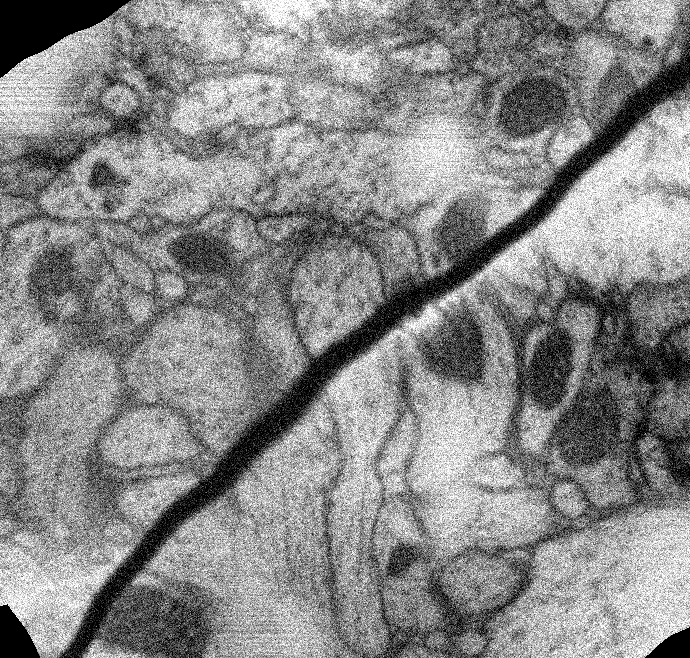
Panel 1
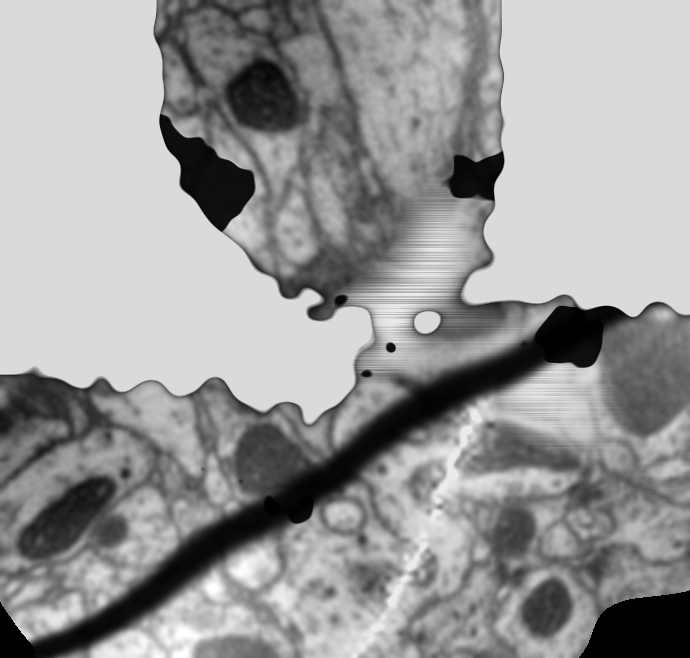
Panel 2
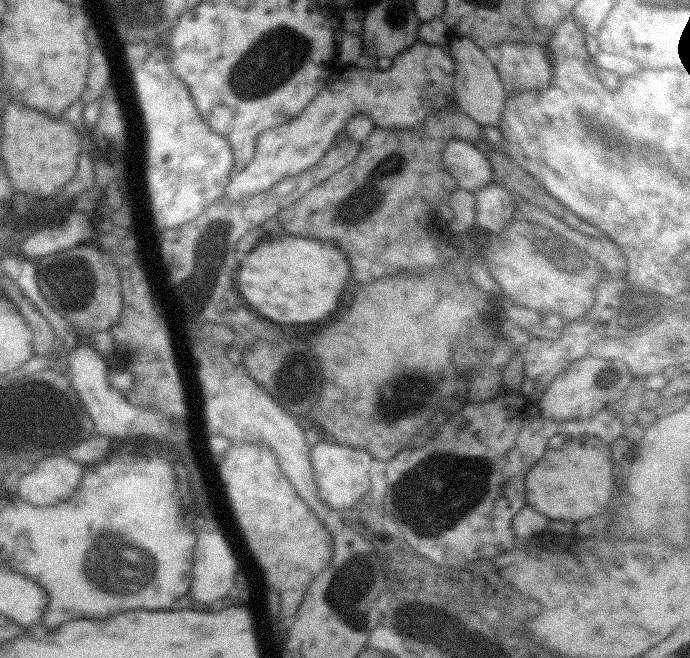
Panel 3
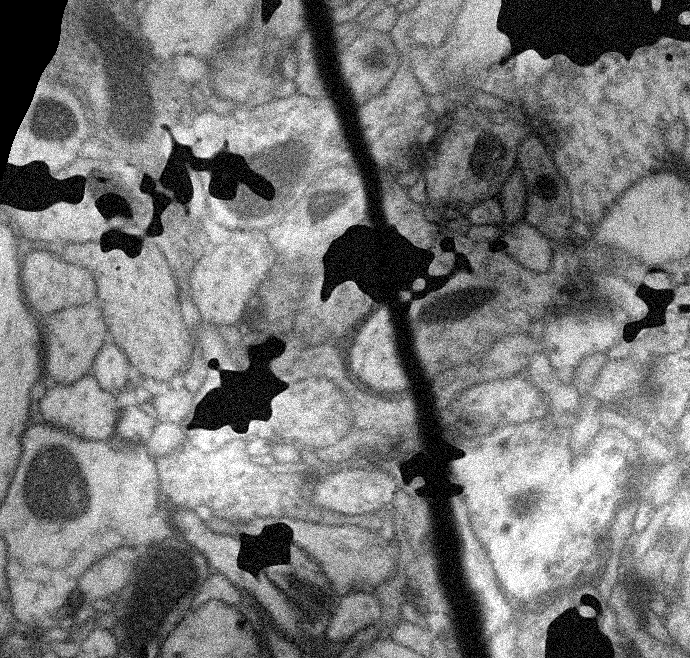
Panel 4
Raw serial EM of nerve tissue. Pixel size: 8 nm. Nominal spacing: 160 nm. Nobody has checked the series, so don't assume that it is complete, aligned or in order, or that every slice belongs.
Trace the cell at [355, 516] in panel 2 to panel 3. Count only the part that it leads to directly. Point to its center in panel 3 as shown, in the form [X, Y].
[421, 79]

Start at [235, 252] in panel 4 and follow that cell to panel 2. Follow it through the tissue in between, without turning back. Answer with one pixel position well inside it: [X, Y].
[294, 237]

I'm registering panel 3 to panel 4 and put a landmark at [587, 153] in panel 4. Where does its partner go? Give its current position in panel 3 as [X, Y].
[584, 165]

